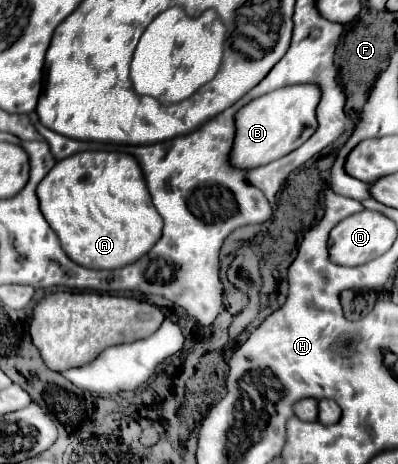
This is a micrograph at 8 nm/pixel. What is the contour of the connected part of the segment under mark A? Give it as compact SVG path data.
M79 152L55 164L55 170L37 186L41 212L57 232L63 250L73 262L85 268L123 268L147 254L161 238L163 218L151 202L139 162L123 152Z

